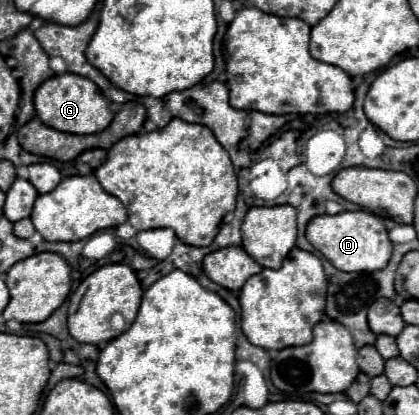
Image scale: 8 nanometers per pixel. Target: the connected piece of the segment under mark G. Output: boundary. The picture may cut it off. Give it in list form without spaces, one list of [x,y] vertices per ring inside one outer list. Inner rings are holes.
[[[74,73],[54,75],[46,79],[34,93],[34,107],[36,107],[38,119],[44,125],[64,133],[76,133],[76,135],[100,133],[110,125],[114,117],[112,111],[108,109],[108,99],[100,93],[100,89],[86,77],[80,77]]]

